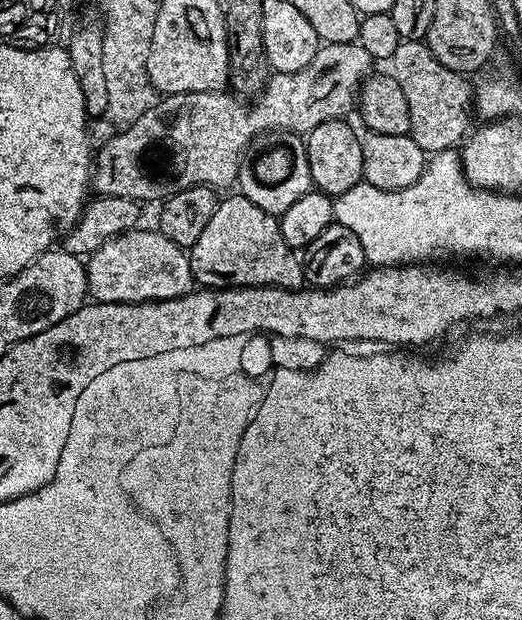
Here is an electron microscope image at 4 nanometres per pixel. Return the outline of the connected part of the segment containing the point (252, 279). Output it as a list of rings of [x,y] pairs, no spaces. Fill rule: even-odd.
[[[241,193],[220,198],[209,225],[189,249],[191,272],[203,289],[221,287],[284,287],[290,291],[304,286],[303,261],[296,248],[285,245],[279,220],[265,209],[253,205]]]

